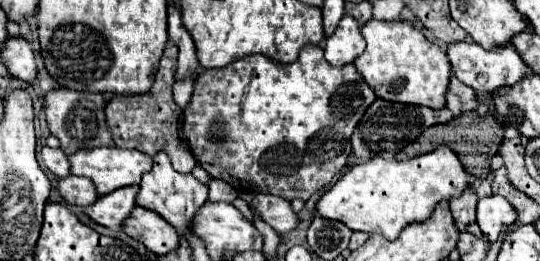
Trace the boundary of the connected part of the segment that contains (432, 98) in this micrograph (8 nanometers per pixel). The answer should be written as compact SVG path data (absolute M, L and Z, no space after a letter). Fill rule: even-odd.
M372 18L362 26L362 36L366 38L366 50L354 60L354 66L368 86L376 90L378 98L402 104L422 104L428 108L446 106L444 94L448 90L452 66L446 52L436 42L428 40L422 30L404 20L380 22Z

